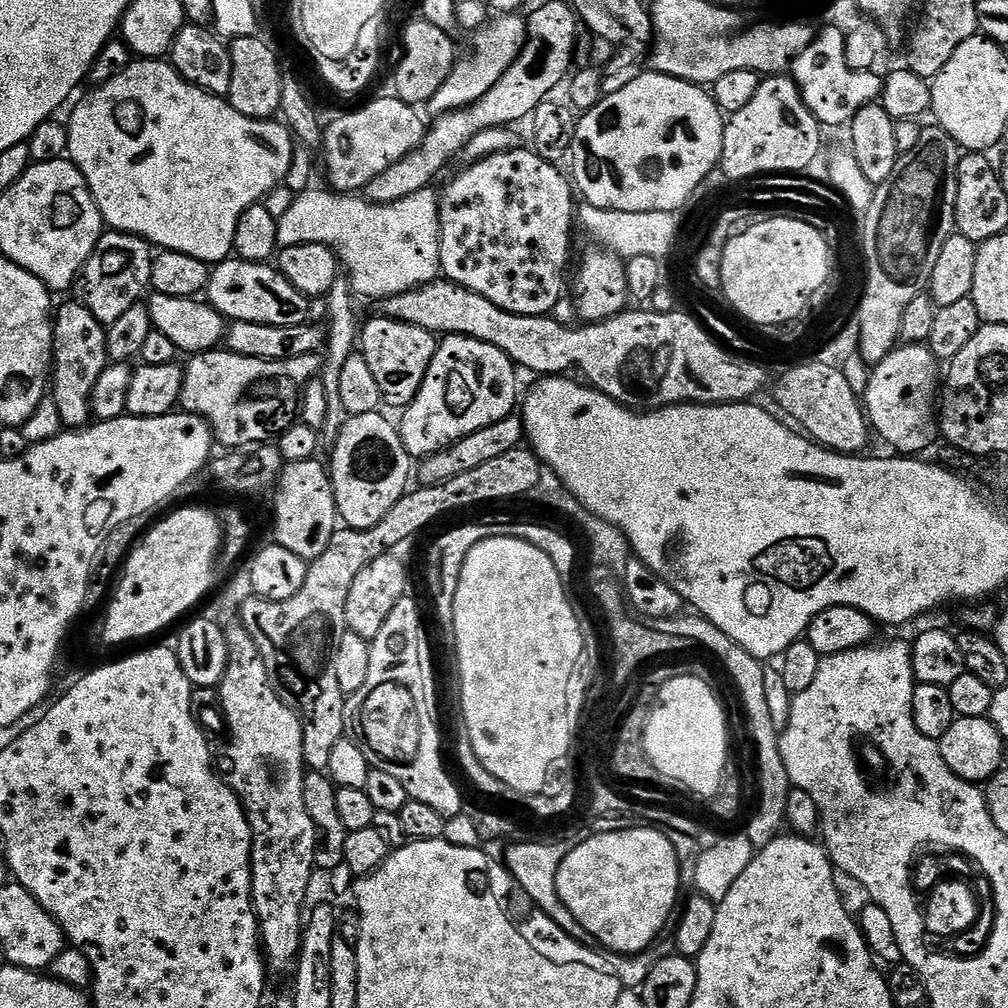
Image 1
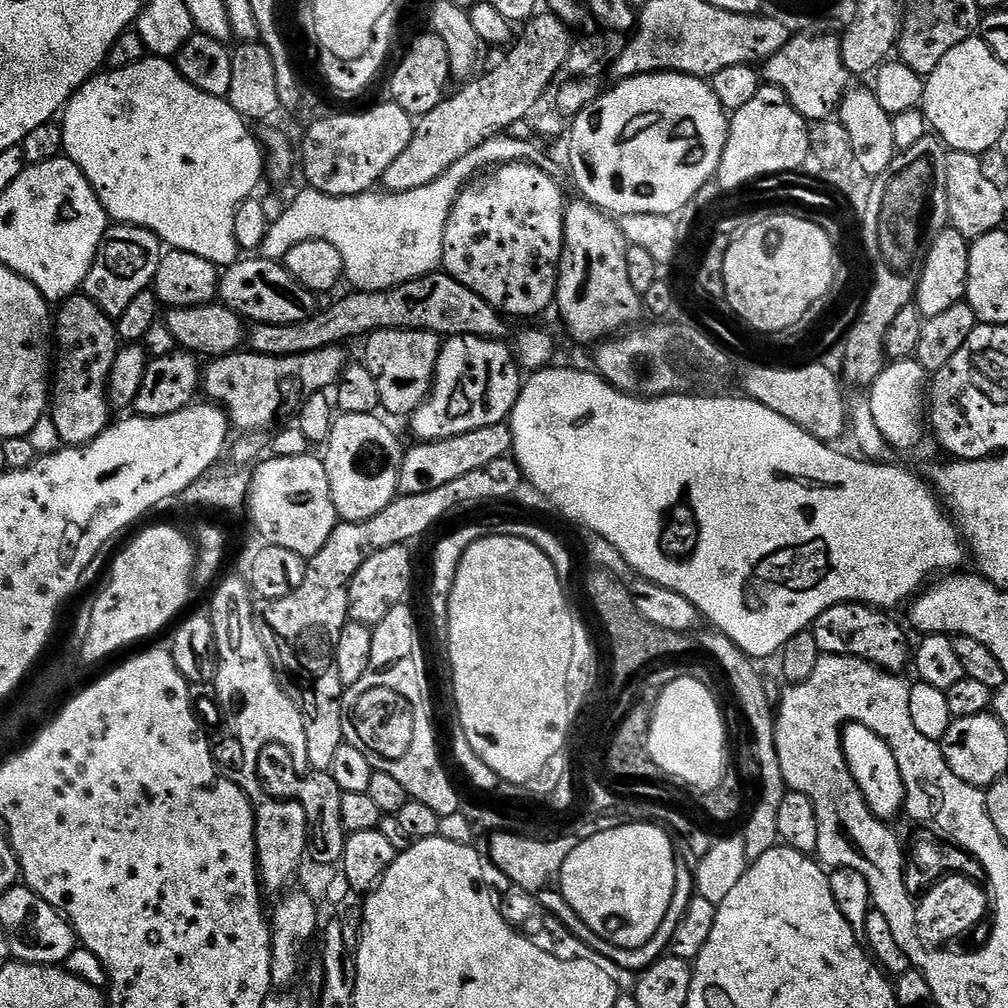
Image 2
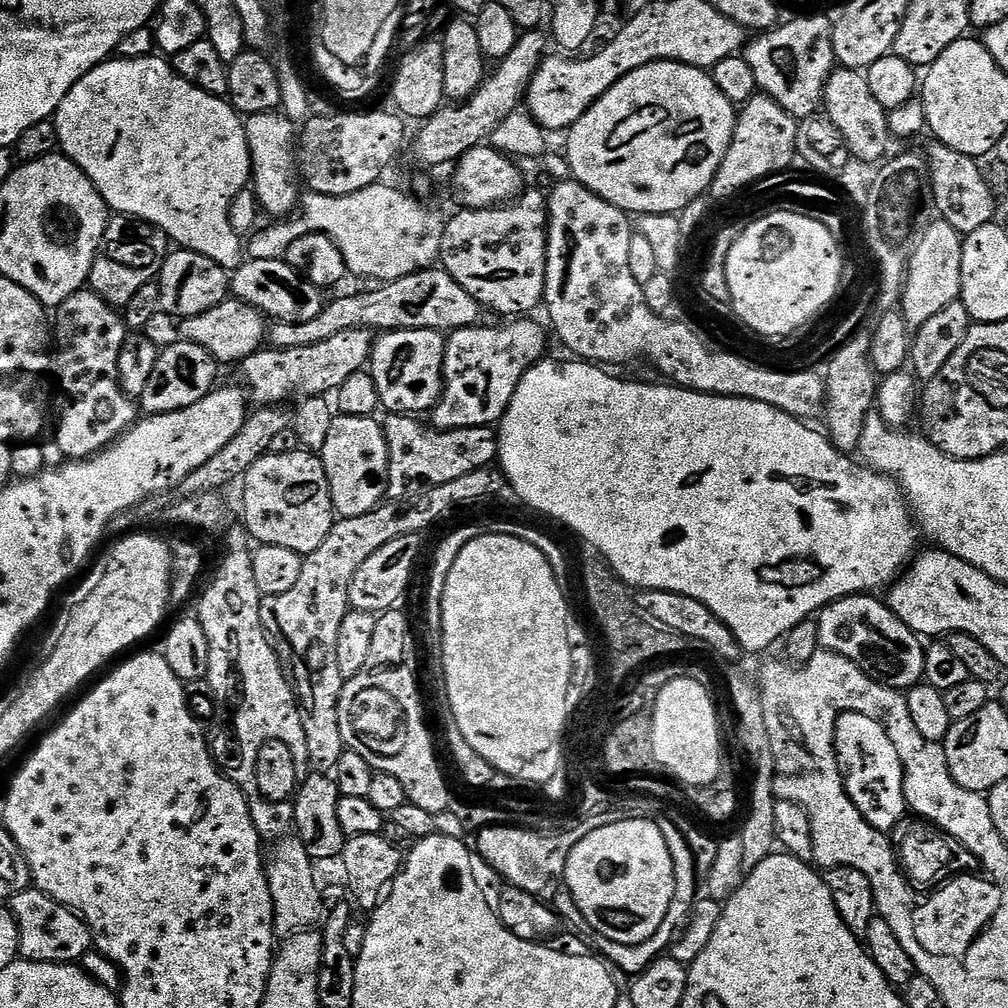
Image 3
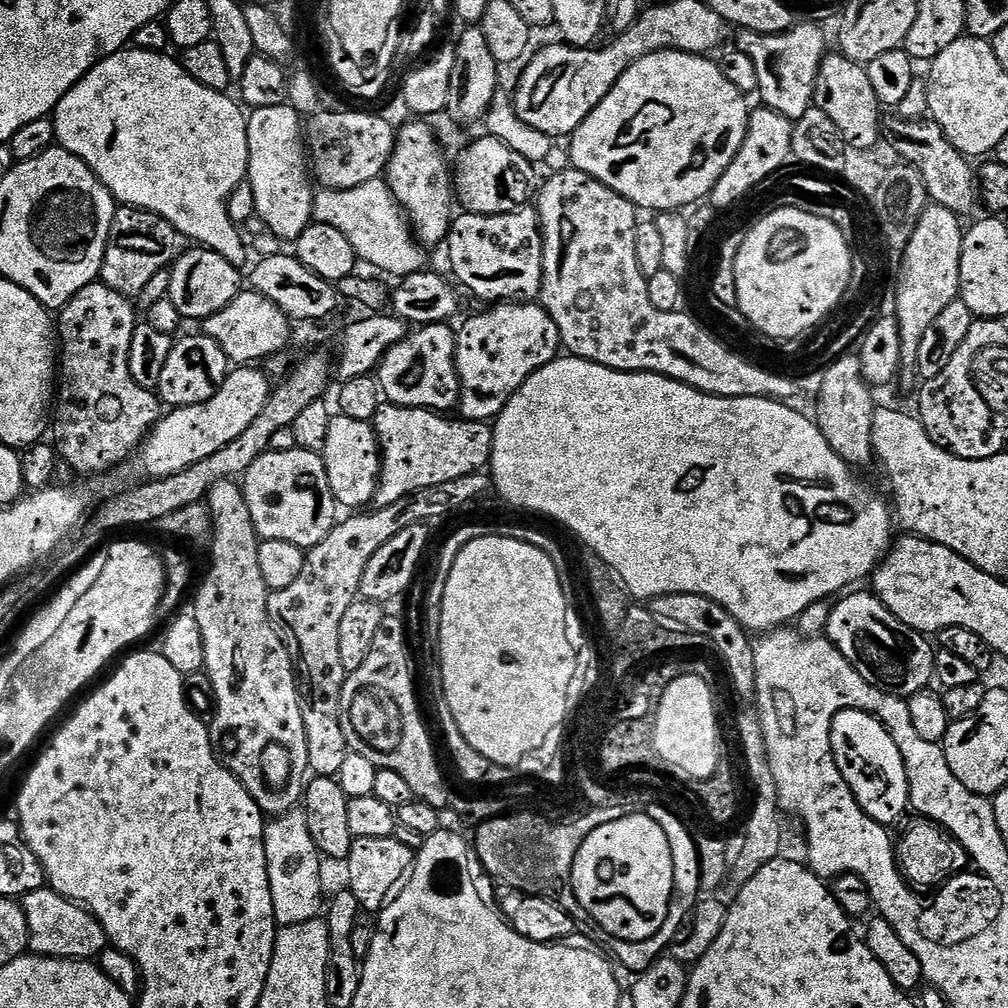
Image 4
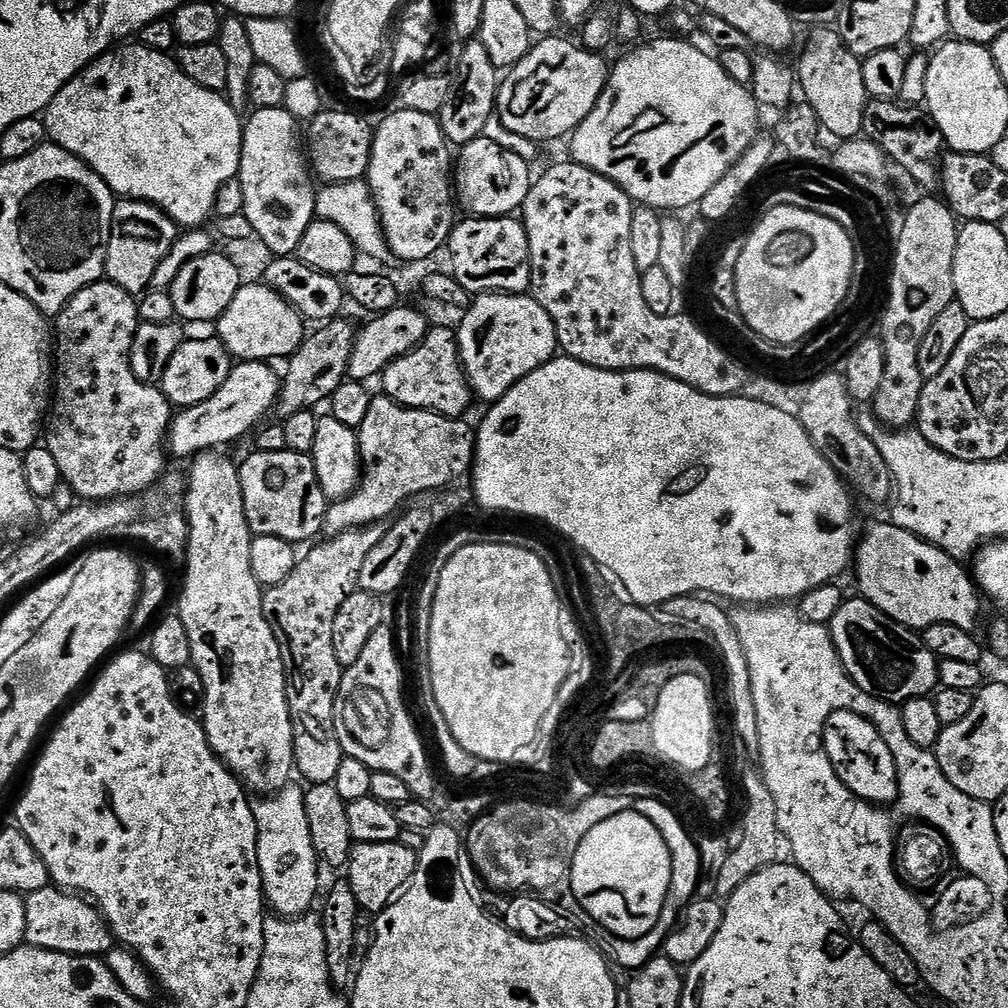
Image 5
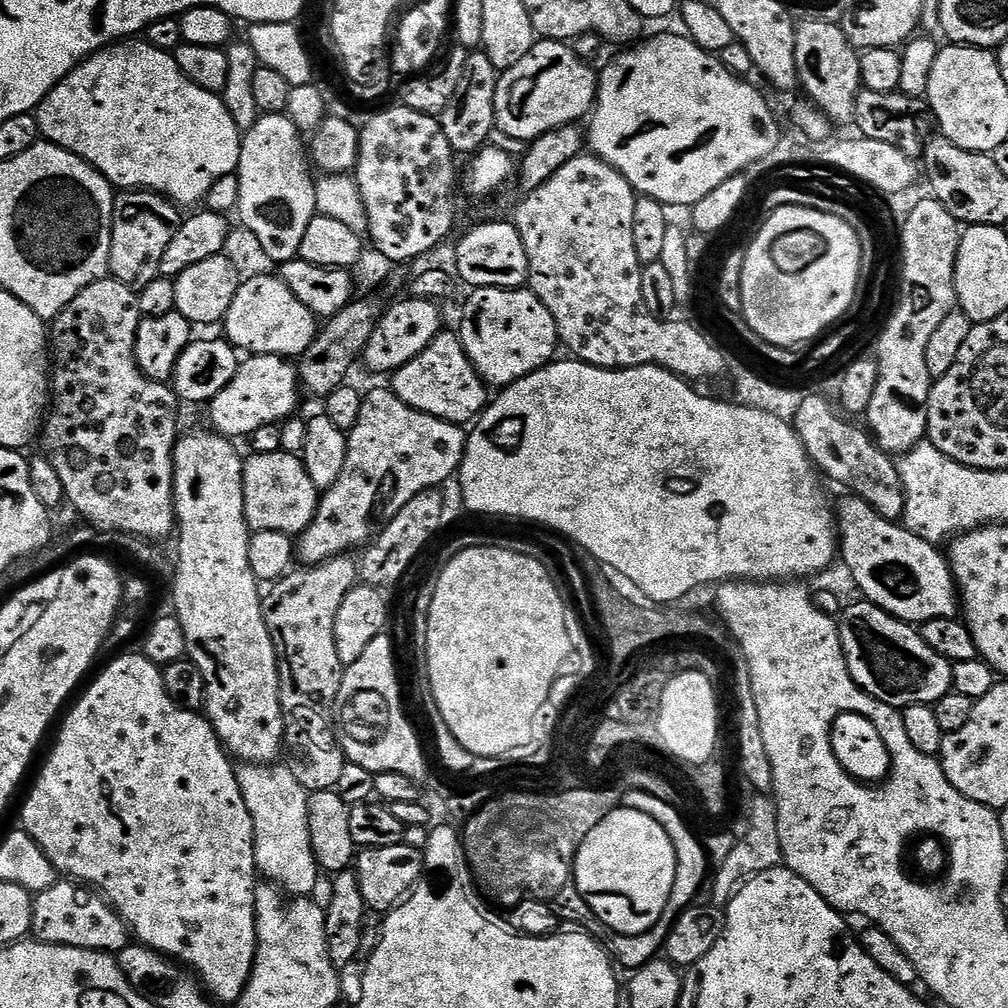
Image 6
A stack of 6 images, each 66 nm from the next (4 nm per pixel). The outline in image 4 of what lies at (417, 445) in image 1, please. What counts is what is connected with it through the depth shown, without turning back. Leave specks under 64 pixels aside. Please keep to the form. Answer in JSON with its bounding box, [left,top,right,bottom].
[456,302,562,422]

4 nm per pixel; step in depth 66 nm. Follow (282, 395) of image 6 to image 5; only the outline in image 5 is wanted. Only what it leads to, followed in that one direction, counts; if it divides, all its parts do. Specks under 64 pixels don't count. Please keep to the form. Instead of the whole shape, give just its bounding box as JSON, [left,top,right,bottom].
[170,360,281,458]

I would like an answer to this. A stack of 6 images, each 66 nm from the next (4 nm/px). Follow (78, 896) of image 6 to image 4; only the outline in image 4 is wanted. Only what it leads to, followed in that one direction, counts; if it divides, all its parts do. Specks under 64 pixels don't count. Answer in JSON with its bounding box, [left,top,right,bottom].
[22,886,109,961]

